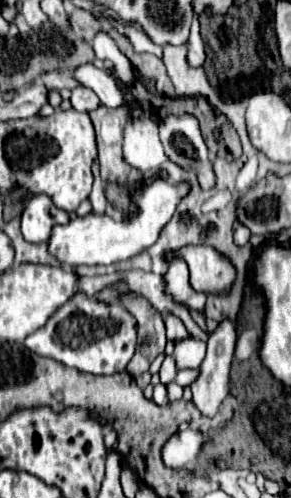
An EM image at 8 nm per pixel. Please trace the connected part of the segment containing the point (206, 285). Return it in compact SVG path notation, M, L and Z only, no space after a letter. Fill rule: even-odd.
M191 245L191 247L185 247L183 251L169 253L167 259L171 259L171 257L176 255L187 263L190 274L190 285L197 292L221 293L221 291L227 291L229 285L235 279L235 271L229 265L229 261L225 261L225 257L221 257L213 247L207 247L207 245Z

